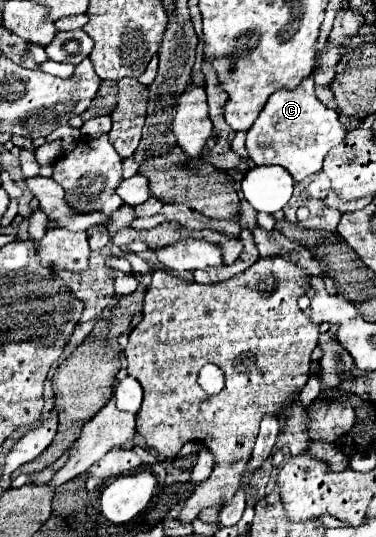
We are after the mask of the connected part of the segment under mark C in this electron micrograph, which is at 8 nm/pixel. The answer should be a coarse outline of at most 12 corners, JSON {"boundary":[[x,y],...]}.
{"boundary":[[311,74],[269,98],[247,132],[253,164],[317,174],[349,130]]}

